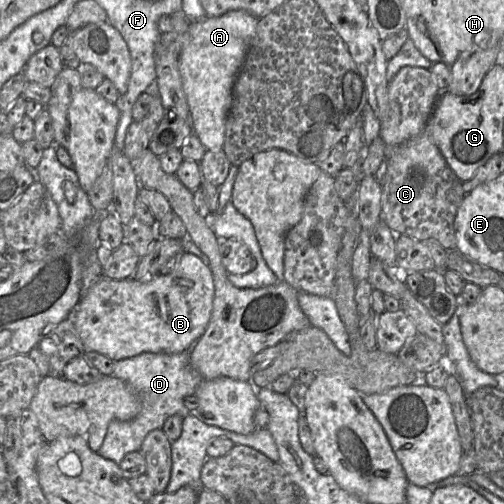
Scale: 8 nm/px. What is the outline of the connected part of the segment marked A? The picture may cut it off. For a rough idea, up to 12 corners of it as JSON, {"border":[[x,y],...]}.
{"border":[[258,20],[189,25],[179,73],[193,132],[223,149]]}

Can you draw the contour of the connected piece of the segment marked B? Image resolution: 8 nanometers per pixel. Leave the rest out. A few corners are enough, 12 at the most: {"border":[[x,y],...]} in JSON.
{"border":[[184,253],[148,282],[100,276],[72,320],[115,362],[190,351],[213,311]]}

